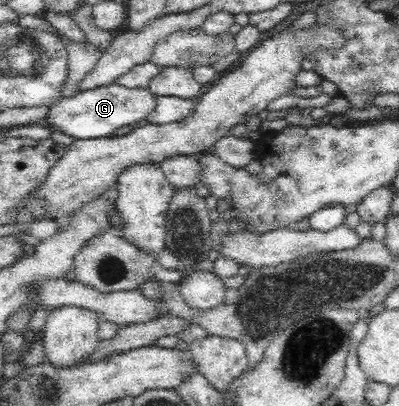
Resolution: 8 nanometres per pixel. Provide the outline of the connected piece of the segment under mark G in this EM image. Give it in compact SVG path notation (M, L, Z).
M118 83L106 84L92 90L79 90L74 96L61 95L58 102L47 106L50 110L38 124L51 132L60 131L72 140L112 137L112 133L118 128L147 119L155 110L155 98L156 96L146 88L128 88Z

